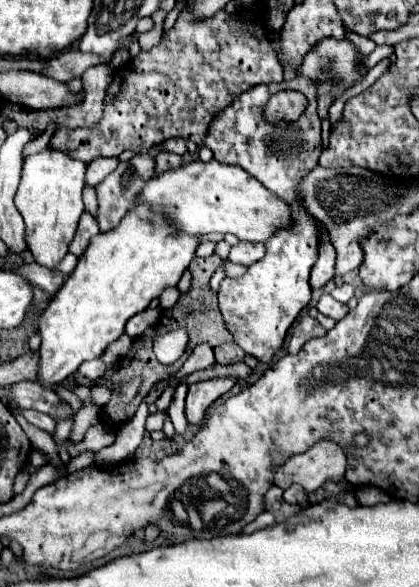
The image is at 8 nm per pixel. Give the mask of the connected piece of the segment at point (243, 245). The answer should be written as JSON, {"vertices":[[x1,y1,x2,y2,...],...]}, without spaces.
{"vertices":[[240,242,238,246,234,246,230,250,230,256,228,260,230,262,236,262,236,264,242,264,242,266,250,266,258,260,262,260,266,254,266,248,264,244,254,244,254,242]]}

